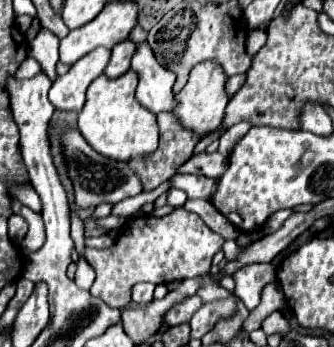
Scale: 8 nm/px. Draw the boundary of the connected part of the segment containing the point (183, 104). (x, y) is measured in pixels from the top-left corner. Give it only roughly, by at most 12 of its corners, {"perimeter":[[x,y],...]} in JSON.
{"perimeter":[[214,61],[192,69],[176,95],[184,127],[214,131],[230,101]]}

